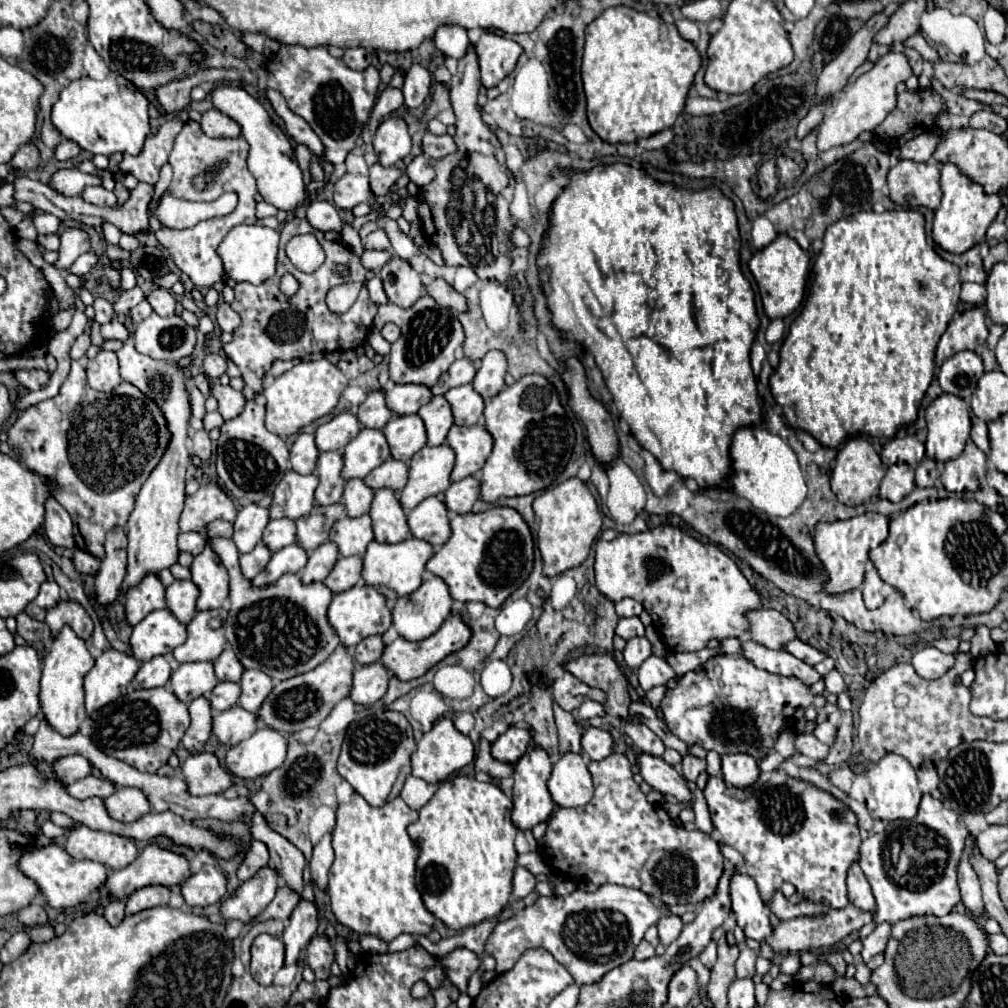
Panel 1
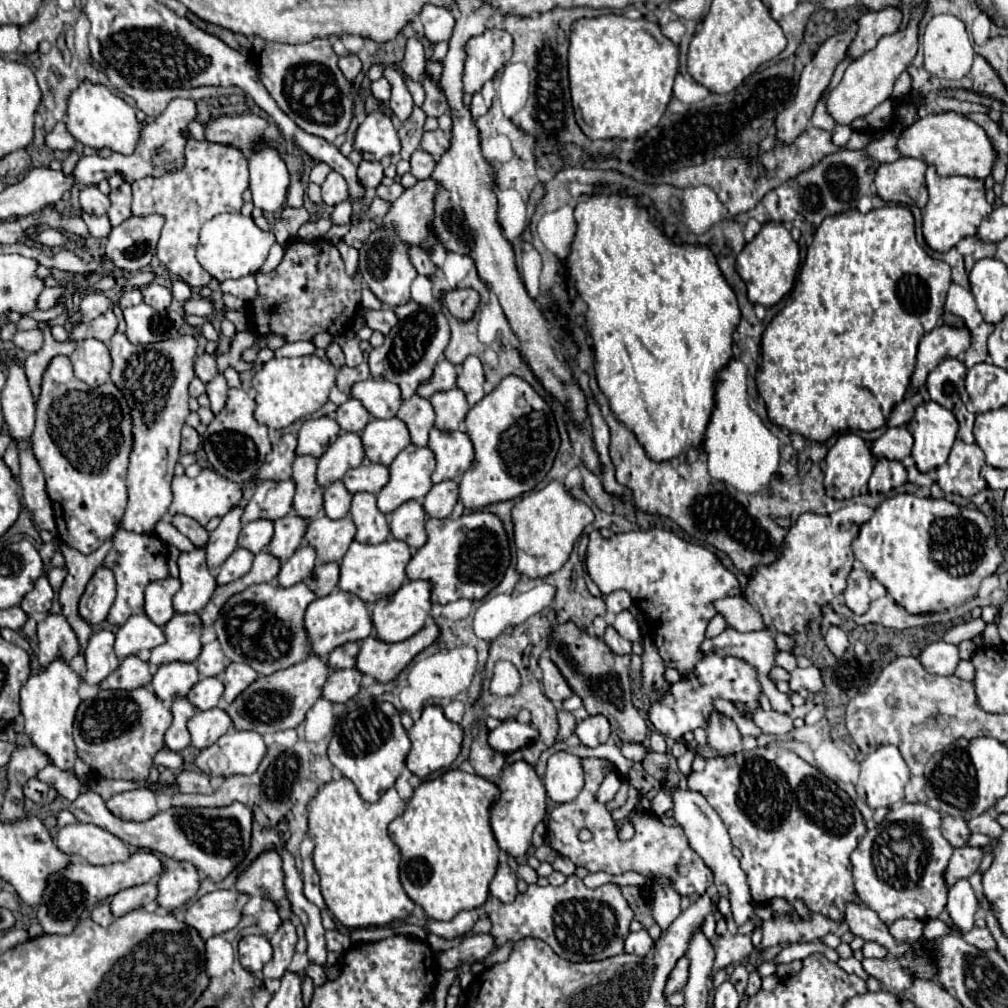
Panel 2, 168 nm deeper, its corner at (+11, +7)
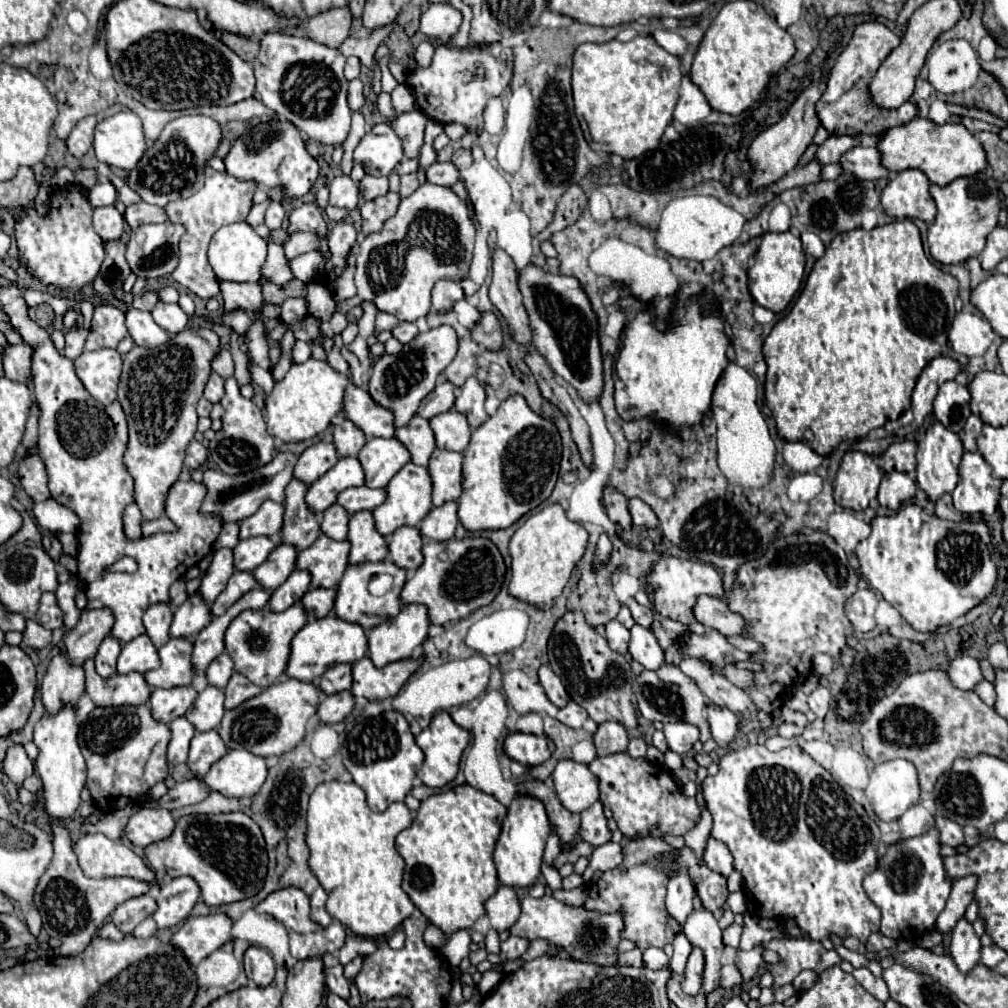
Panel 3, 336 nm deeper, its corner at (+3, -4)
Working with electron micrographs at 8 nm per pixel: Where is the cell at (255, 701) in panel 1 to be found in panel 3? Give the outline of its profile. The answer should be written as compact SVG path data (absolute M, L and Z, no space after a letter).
M235 672L235 674L231 676L227 688L225 688L225 708L227 708L227 710L233 710L235 706L243 704L245 700L257 696L259 692L261 692L259 686L255 686L253 682L249 682L243 674Z

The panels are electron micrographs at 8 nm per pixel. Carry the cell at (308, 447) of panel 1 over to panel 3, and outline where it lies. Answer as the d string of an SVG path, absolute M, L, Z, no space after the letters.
M277 452L275 458L267 466L261 466L261 468L251 470L247 474L231 476L231 474L223 474L217 470L205 470L203 484L207 486L207 496L203 500L201 510L203 512L217 512L223 522L237 522L237 520L243 520L243 518L251 516L253 512L257 512L257 508L265 500L283 502L285 500L285 488L293 478L295 462L297 462L295 454Z

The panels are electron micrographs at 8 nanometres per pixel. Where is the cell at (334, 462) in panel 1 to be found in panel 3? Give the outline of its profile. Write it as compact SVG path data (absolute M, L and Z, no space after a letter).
M293 478L285 490L285 518L283 518L283 542L293 544L297 550L309 548L321 534L321 524L315 512L305 504L305 492L309 486Z

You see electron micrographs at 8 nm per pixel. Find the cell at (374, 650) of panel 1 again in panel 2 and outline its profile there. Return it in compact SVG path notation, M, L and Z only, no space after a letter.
M357 643L341 645L329 655L327 665L329 665L329 669L353 669L357 653L359 653L359 645Z

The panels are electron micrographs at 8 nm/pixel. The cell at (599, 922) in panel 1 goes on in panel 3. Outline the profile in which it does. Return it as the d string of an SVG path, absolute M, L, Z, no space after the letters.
M553 896L543 898L523 898L521 902L521 918L509 928L511 936L519 936L525 940L543 938L549 946L561 948L569 958L577 962L597 964L603 966L617 966L619 956L619 942L621 942L621 928L623 920L617 914L601 914L587 910L585 906L571 906L565 902L555 900Z

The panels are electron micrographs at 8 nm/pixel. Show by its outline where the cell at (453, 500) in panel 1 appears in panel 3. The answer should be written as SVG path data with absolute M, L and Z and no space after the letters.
M445 502L435 506L427 518L421 522L419 532L429 540L451 540L455 534L455 526L459 524L457 518L457 502Z

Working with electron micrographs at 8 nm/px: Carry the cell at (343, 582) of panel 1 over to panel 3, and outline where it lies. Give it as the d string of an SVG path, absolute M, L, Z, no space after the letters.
M309 588L303 596L303 606L315 618L329 616L333 612L333 600L337 596L335 588Z

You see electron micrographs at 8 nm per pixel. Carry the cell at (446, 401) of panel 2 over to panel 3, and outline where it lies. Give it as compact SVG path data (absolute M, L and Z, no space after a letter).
M451 408L449 412L443 412L441 416L435 416L429 422L435 432L437 448L455 450L455 452L463 452L467 448L471 428L469 428L469 422L465 420L465 416L461 416L461 412Z

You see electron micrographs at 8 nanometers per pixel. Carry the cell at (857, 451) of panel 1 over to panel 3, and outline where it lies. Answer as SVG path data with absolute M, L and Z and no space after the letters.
M851 450L843 456L841 466L837 470L835 504L839 504L841 508L849 508L849 510L865 510L869 506L869 500L877 496L879 482L881 482L881 472L879 472L879 466L875 464L873 456L859 452L859 450Z

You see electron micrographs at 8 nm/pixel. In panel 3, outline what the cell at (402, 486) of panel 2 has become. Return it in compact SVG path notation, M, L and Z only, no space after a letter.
M413 462L405 464L389 482L387 486L387 500L373 510L375 516L375 528L383 534L389 536L401 526L419 526L421 520L429 514L433 508L431 504L431 488L433 482L429 480L429 470L423 466L417 466Z

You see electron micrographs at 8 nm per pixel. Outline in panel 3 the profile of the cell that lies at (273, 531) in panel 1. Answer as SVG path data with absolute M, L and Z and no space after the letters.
M255 536L255 538L241 540L233 550L235 568L251 572L253 568L257 568L257 564L265 562L265 556L269 556L273 548L275 544L267 536Z

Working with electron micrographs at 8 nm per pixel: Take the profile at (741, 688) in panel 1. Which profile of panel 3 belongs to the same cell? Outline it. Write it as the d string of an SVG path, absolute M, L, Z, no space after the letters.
M685 722L665 724L663 732L667 738L669 750L677 754L687 754L693 748L693 744L699 740L699 728L693 724L685 724Z

